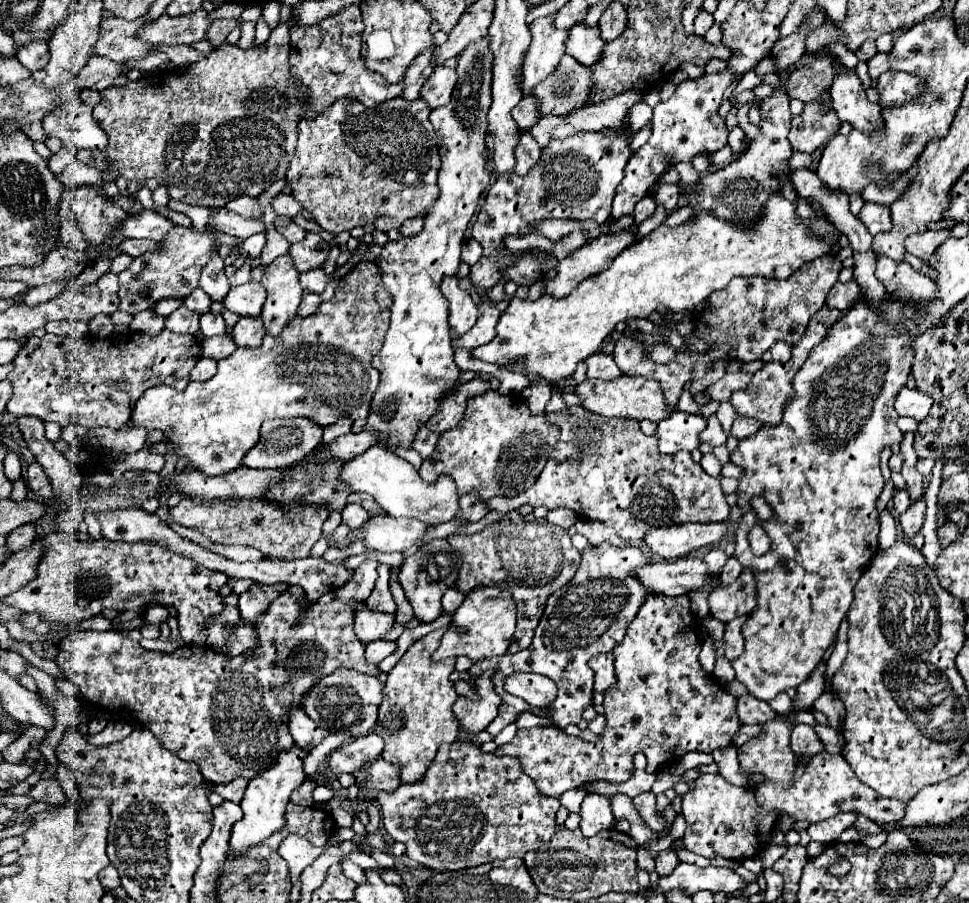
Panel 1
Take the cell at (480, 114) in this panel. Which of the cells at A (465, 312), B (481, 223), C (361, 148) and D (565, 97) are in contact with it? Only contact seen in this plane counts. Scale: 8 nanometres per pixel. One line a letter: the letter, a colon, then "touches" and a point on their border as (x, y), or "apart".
A: touches (445, 298)
B: touches (481, 199)
C: touches (439, 159)
D: apart

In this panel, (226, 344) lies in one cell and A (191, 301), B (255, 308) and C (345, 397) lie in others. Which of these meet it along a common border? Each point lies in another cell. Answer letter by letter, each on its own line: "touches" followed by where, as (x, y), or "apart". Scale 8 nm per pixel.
A: apart
B: apart
C: touches (229, 354)

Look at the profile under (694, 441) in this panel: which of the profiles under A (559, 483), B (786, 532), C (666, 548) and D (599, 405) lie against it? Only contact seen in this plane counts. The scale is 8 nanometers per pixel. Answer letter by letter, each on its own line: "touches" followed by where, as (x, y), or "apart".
A: touches (668, 453)
B: apart
C: apart
D: touches (665, 418)

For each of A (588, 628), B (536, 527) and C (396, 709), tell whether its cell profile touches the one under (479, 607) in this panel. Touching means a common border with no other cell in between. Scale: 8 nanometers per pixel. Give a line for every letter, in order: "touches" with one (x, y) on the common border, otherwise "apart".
A: touches (489, 657)
B: touches (513, 603)
C: touches (437, 648)

